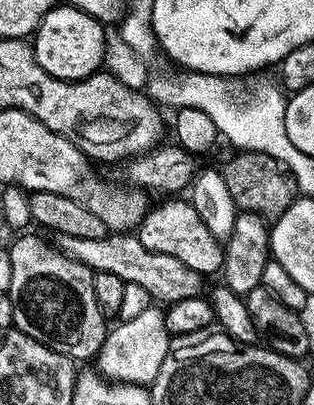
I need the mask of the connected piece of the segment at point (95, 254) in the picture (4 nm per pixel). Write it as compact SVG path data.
M110 232L106 237L91 240L61 235L58 245L64 253L86 263L94 272L113 272L124 283L141 285L152 296L153 301L164 302L160 304L172 305L178 300L196 298L203 293L205 282L203 275L172 256L150 252L140 238L130 232Z

